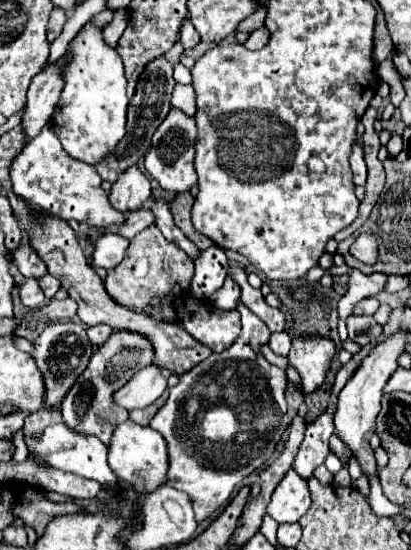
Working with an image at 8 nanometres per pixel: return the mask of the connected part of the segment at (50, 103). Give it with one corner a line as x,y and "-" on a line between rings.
68,52
56,62
48,64
42,72
38,72
28,88
28,104
22,118
22,126
26,130
28,140
42,130
42,126
50,120
58,104
58,98
62,94
62,82
64,82
62,70
66,62
70,62

